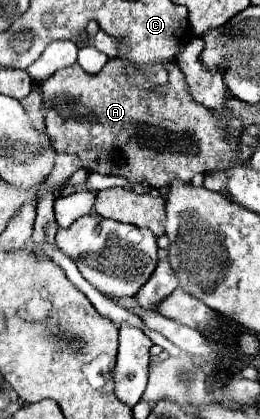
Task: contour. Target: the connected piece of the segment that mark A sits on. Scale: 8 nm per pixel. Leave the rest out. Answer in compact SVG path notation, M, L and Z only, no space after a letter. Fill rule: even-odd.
M109 60L95 76L83 72L79 64L73 64L41 80L39 90L43 98L45 126L55 148L59 152L77 154L81 158L81 166L89 172L117 174L129 182L147 184L151 188L167 186L171 178L191 182L195 174L227 170L235 152L231 150L231 142L227 142L227 134L223 134L223 126L215 122L215 114L211 114L211 110L191 98L185 74L179 70L177 62L171 62L167 72L169 82L163 86L151 86L149 90L135 86L133 78L125 74L123 60Z

